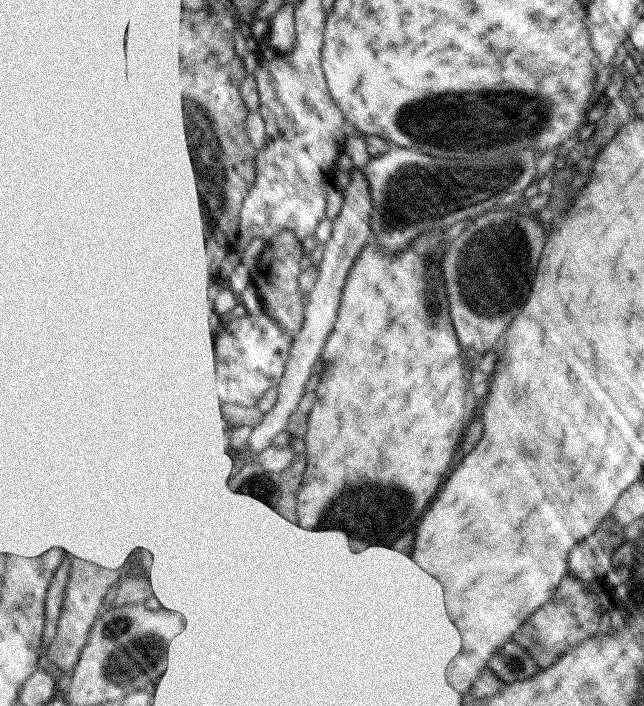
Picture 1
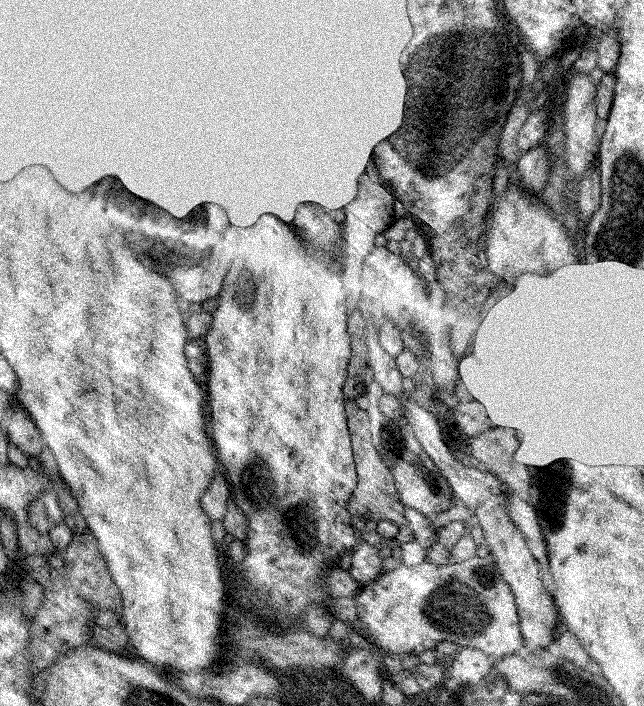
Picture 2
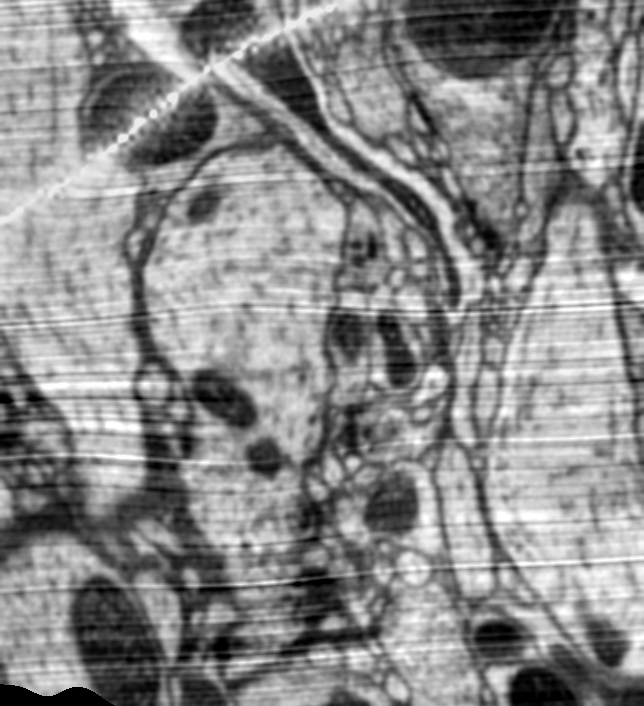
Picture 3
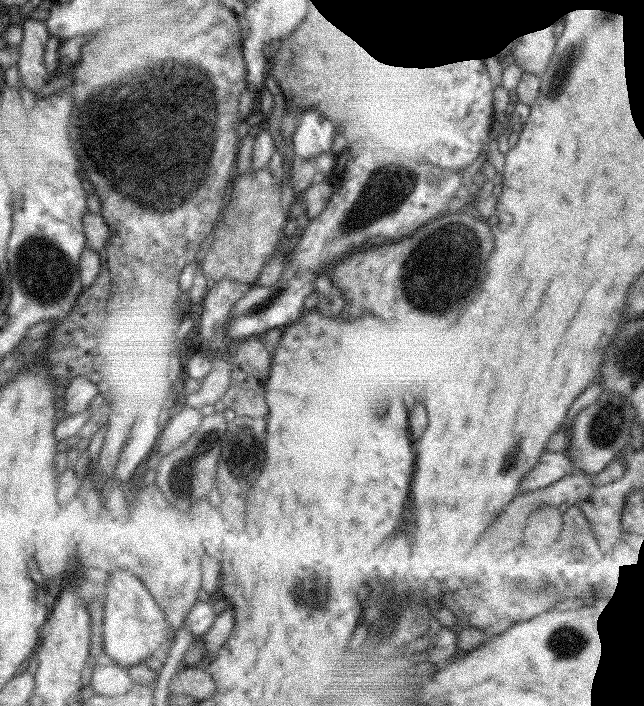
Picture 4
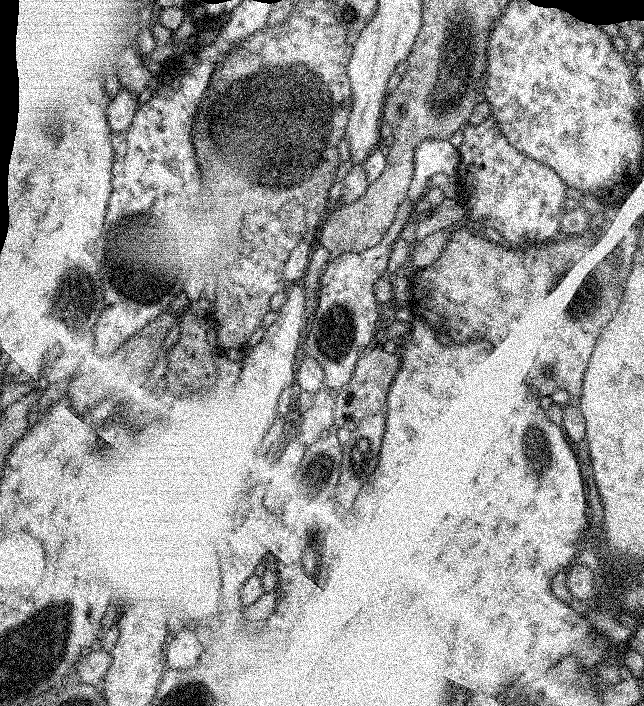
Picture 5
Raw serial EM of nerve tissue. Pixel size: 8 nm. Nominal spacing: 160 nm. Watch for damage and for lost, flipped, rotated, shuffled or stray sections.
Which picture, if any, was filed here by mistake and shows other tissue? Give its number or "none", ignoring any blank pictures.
none

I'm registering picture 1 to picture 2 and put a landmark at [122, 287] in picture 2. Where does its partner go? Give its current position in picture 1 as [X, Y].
[528, 342]

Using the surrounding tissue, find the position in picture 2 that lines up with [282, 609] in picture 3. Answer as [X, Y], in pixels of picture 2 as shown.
[337, 696]

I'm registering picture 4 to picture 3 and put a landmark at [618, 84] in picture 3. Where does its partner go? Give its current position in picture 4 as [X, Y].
[29, 215]

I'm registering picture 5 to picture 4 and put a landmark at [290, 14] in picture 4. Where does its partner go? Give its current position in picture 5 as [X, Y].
[404, 24]

